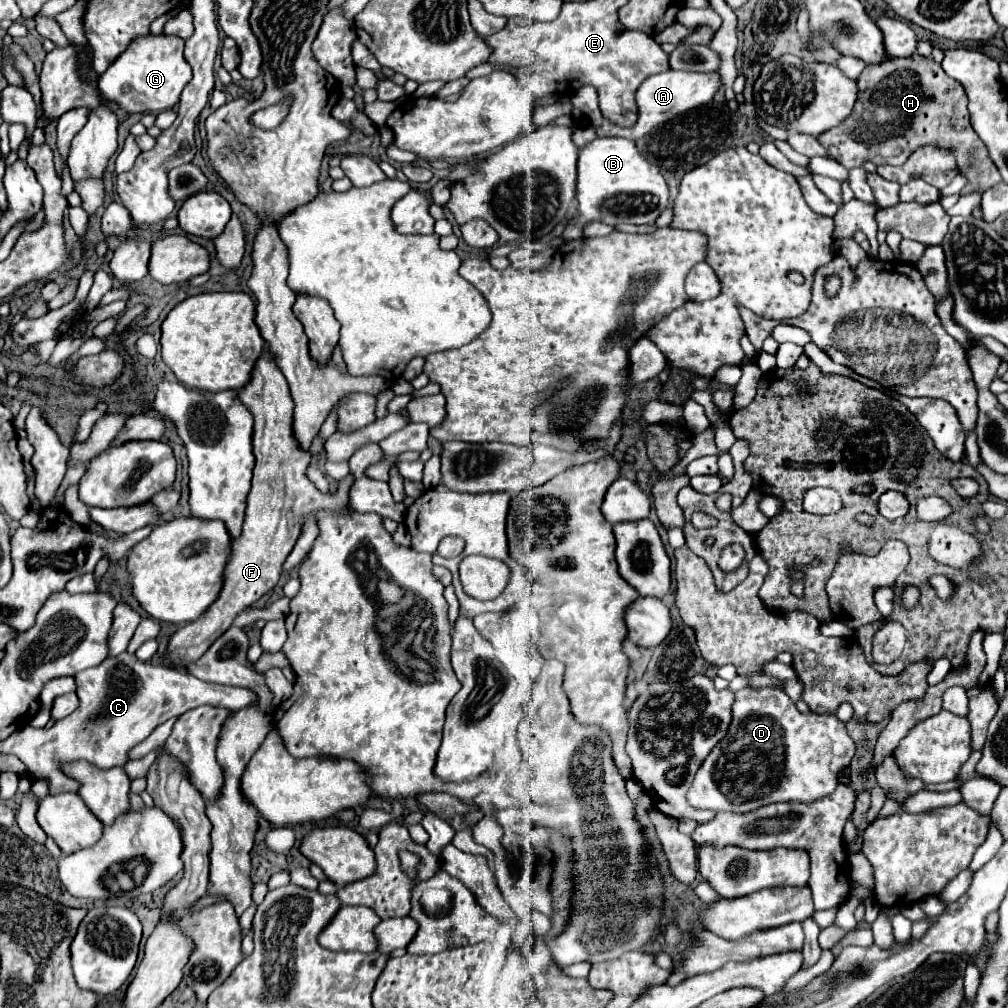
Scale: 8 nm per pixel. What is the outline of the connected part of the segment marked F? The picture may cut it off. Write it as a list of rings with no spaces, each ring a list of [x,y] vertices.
[[[264,350],[258,358],[250,382],[240,390],[240,402],[254,416],[252,446],[256,456],[252,490],[248,494],[246,518],[240,538],[232,542],[232,554],[224,570],[224,584],[210,608],[194,622],[182,626],[174,632],[168,644],[168,664],[186,666],[198,660],[212,642],[228,630],[232,620],[244,608],[258,602],[266,592],[270,592],[282,574],[284,560],[294,548],[300,536],[300,520],[304,514],[314,514],[316,510],[346,510],[348,490],[354,484],[354,476],[349,473],[338,483],[335,494],[322,496],[322,492],[306,478],[306,468],[310,464],[310,454],[300,448],[294,438],[294,402],[288,390],[288,382],[274,362],[272,352]]]

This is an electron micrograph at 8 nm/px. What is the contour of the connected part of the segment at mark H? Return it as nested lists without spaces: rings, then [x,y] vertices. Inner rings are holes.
[[[920,56],[888,58],[884,66],[864,68],[856,86],[858,102],[854,104],[850,116],[818,136],[818,142],[826,148],[832,160],[840,162],[848,170],[864,166],[866,162],[874,162],[876,166],[896,166],[908,160],[916,148],[924,144],[938,144],[954,148],[958,170],[968,178],[968,184],[960,194],[982,194],[1002,182],[1000,172],[970,126],[964,88],[958,82],[952,82],[952,78],[948,78],[942,66],[934,60]]]

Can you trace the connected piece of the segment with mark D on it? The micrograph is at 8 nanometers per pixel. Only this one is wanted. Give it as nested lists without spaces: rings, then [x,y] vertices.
[[[774,686],[758,688],[758,690],[744,688],[736,692],[728,734],[712,748],[712,752],[706,756],[706,760],[702,762],[702,766],[694,776],[694,784],[688,790],[688,802],[694,808],[712,810],[716,814],[720,812],[744,814],[760,806],[782,802],[782,800],[810,802],[810,800],[822,798],[824,794],[830,794],[836,788],[838,772],[850,766],[854,752],[856,752],[854,740],[848,736],[844,722],[840,722],[836,714],[814,714],[814,712],[800,714],[794,702],[780,688],[774,688]]]

